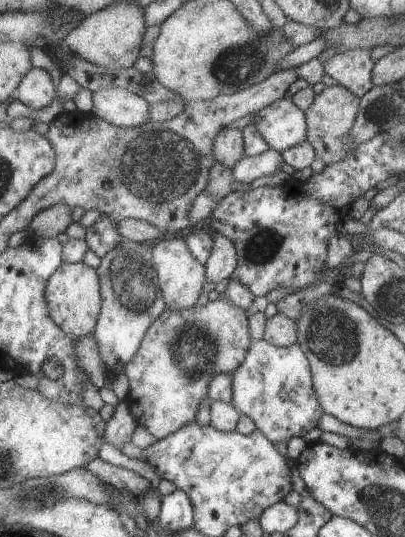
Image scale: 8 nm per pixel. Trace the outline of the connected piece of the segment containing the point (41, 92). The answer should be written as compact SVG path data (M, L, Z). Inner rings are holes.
M32 68L18 85L16 98L32 109L43 109L57 96L52 76L44 68Z

